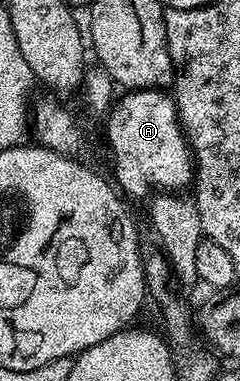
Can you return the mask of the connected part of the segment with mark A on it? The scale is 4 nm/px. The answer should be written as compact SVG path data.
M165 89L126 90L123 95L122 99L119 97L109 107L110 115L106 118L106 142L110 145L110 158L114 161L113 181L117 189L127 199L149 199L155 192L185 191L185 186L187 189L196 178L194 159L190 153L190 143L182 132L182 123L178 120L178 105L174 103L173 97Z

